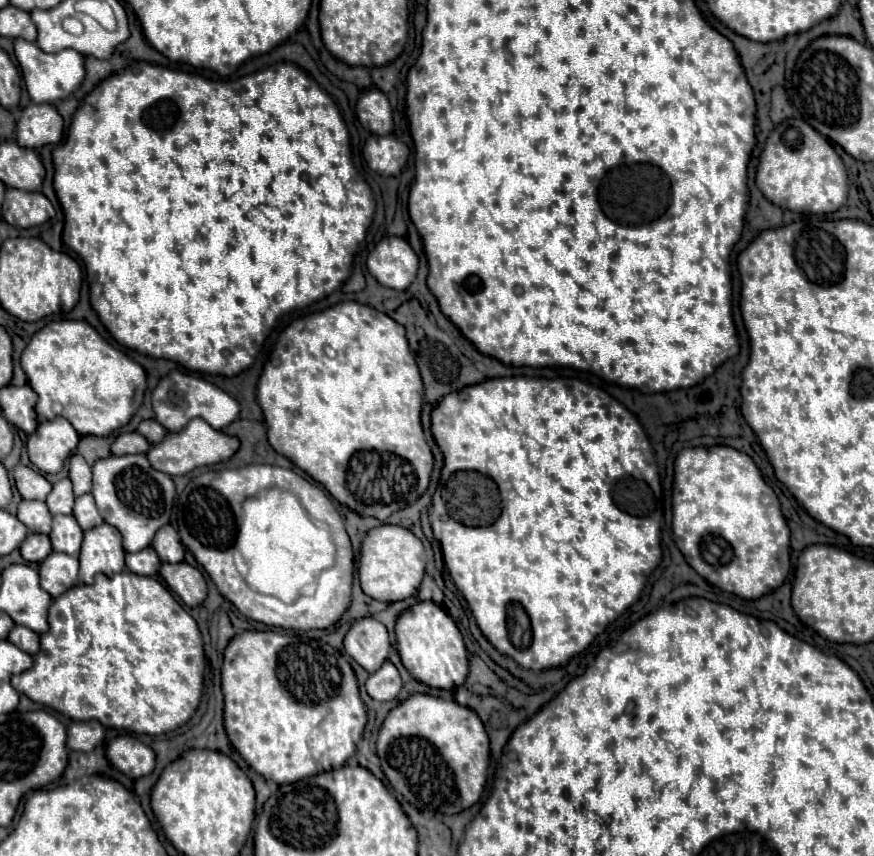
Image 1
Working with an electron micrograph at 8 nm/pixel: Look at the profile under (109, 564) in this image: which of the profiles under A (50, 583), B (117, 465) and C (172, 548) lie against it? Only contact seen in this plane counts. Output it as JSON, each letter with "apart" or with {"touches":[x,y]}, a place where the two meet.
{"A":{"touches":[78,569]},"B":{"touches":[119,532]},"C":"apart"}

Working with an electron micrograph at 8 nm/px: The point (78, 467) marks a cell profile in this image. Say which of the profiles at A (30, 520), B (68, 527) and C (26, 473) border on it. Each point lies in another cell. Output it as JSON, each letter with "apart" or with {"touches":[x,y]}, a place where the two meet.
{"A":"apart","B":"apart","C":"apart"}

